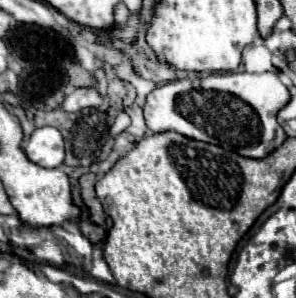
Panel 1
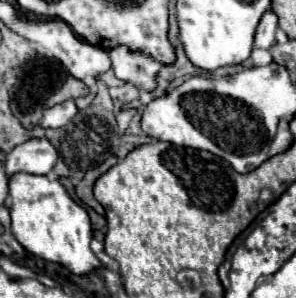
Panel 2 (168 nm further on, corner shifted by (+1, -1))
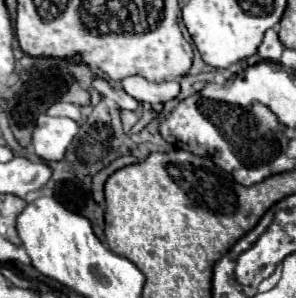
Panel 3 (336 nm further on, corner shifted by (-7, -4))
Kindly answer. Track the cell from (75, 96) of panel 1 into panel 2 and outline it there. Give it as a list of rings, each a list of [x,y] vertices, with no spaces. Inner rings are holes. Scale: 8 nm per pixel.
[[[70,99],[70,101],[64,101],[64,103],[54,105],[54,107],[50,107],[50,109],[44,111],[42,121],[40,121],[40,127],[44,127],[44,129],[64,127],[64,125],[70,123],[70,119],[72,119],[76,113],[78,113],[78,109],[76,109],[74,101],[72,101],[72,99]]]

